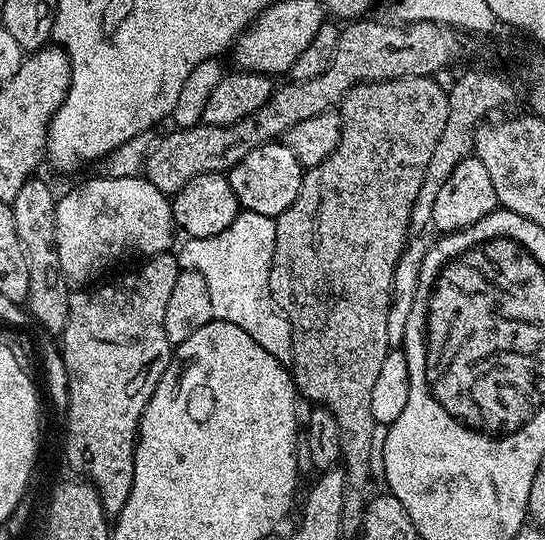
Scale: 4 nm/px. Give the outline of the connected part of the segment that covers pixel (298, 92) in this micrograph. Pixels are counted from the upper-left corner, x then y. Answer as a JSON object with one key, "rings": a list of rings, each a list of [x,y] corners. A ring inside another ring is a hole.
{"rings":[[[373,20],[369,25],[358,25],[352,30],[343,29],[339,35],[336,52],[333,53],[332,63],[320,74],[312,76],[312,80],[296,82],[287,81],[287,86],[282,86],[273,91],[270,99],[256,112],[244,116],[244,120],[233,122],[227,126],[207,126],[199,124],[185,128],[175,129],[175,134],[170,134],[162,142],[162,147],[153,151],[148,162],[148,177],[160,192],[167,196],[178,193],[188,180],[196,180],[196,176],[205,174],[222,174],[229,172],[248,152],[260,148],[265,142],[273,142],[289,135],[290,130],[300,124],[300,120],[308,120],[308,116],[322,114],[326,110],[337,107],[343,98],[356,86],[366,85],[370,78],[392,76],[398,72],[408,70],[404,54],[390,52],[390,66],[382,68],[382,48],[378,50],[379,44],[384,44],[382,38],[375,39],[372,28],[378,28],[378,20]],[[374,48],[378,60],[374,62]],[[392,70],[392,72],[390,72]],[[282,134],[282,135],[281,135]]]}

